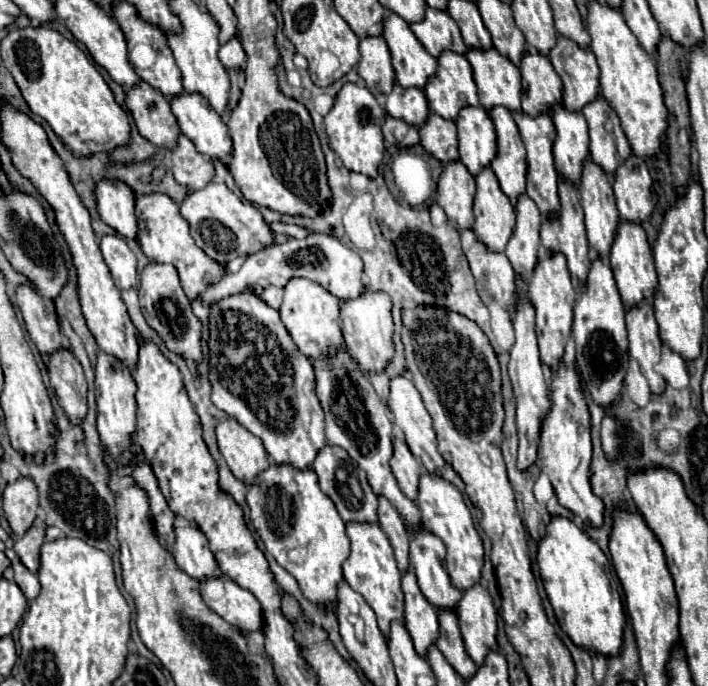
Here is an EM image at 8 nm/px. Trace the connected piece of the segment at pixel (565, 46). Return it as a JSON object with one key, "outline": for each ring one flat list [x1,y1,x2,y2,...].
{"outline":[[558,35,554,49,550,51,550,61,564,85,562,103,570,111,580,111,586,103,594,101,600,93,598,65,592,51,578,47,572,39]]}

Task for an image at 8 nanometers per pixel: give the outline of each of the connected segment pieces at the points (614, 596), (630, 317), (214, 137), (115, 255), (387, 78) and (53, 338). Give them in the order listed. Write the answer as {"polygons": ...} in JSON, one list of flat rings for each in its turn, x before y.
{"polygons":[[[552,515,546,523,544,537,538,541,536,559,562,631,588,651,598,651,602,655,618,653,626,619,620,593,616,585,610,583,610,563,596,541,568,517]],[[642,299,634,307,626,309,626,329,628,329,628,341,630,341,630,355,638,359,642,373,646,375,650,383,652,393,664,391,664,379,654,369,660,363,660,335,658,335,658,323,654,319,654,307,652,299]],[[182,93,170,101,172,113,180,121,182,133,210,159,222,163,232,155,232,139,224,119,210,107,202,95]],[[106,235,100,239,100,251,114,277,114,285,122,289,138,289,140,277,136,269,136,255,130,251,126,241,118,235]],[[370,35,360,39,360,63,358,75,366,81,370,91,390,93,394,85,394,69,390,63,390,51,380,35]],[[30,285,16,287,14,305,20,307,26,331,42,355,50,355,62,349,62,333,58,329,54,307,50,307,36,293,34,287]]]}

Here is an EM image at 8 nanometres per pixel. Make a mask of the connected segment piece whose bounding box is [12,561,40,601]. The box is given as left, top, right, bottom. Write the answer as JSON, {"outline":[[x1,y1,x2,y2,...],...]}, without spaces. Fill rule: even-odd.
{"outline":[[16,561,16,563,12,565,12,569,14,569,14,575,16,575,18,587,22,589,22,593,26,595,26,599,32,601,32,599,40,593,38,577,36,577,34,573,30,573,30,571,24,567,24,563,20,563,20,561]]}

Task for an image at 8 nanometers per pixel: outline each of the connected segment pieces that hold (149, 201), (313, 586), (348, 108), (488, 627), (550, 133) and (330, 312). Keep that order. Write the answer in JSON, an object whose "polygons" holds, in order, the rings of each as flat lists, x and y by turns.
{"polygons":[[[152,193,152,195,142,195,136,199,136,215,140,221,140,235,138,243,142,245,142,251,156,263,170,263,176,267,182,289,190,301,198,299,208,285,214,285,222,279,224,267,210,259,190,237,188,233,188,223,182,219,178,205,162,193]],[[270,465,260,473,260,483,248,487,248,505,252,523,262,537,266,551,298,581,302,593,310,603,322,603,322,609,334,609,338,597,338,585,344,579,342,563,350,555,350,539,346,535,346,525,340,519,332,499,320,491,318,477,312,469,298,471,290,465]],[[346,83,338,91,334,107,324,117,324,125,332,151,342,159,348,171,356,171,372,179,378,175,378,165,384,157,384,137,380,129,384,119,386,111,378,105,376,97,366,87,358,87,356,83]],[[480,583,462,593,460,603,456,605,456,617,466,653,478,667,482,667,482,659,486,659,490,651,496,651,498,625,492,599]],[[518,111,518,115,514,115,514,121,520,129,524,147,528,151,528,173,526,173,526,193,534,199,534,203,538,205,540,213,554,213,558,211,558,171,554,165,554,155,552,155,552,143,556,137,556,129,554,123,550,119,548,113,540,113,538,117,530,117,524,111]],[[290,279,284,287,284,301,280,307,280,319,294,339,296,347,310,359,322,359,322,355,330,355,334,347,342,347,342,331,340,331,340,301,330,295,324,287,310,279]]]}

